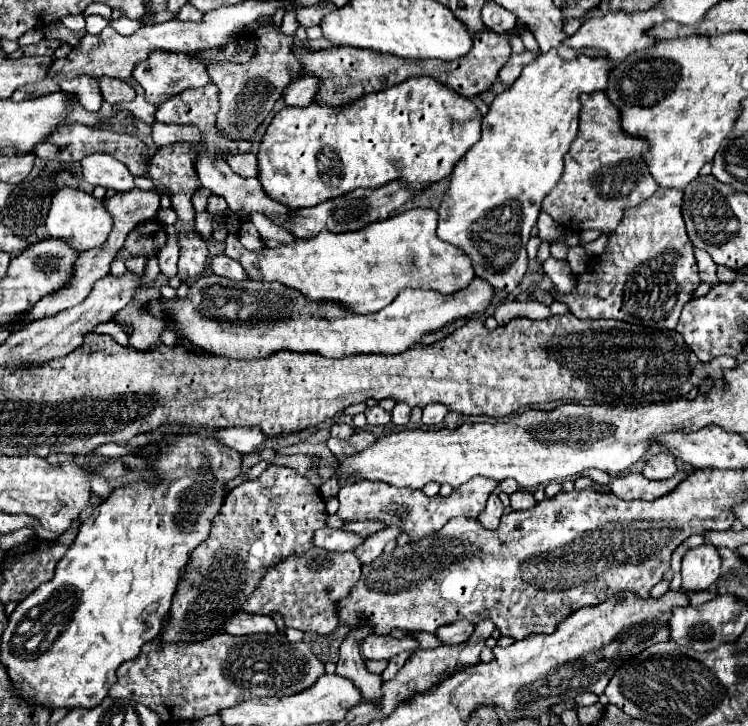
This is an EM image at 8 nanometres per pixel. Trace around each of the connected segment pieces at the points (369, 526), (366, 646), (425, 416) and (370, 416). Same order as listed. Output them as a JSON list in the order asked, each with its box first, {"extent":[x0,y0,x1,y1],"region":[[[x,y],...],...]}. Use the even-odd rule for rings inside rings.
[{"extent":[342,523,384,539],"region":[[[344,523],[344,527],[342,527],[344,531],[348,531],[348,533],[356,533],[356,535],[360,535],[362,539],[366,539],[366,537],[370,537],[372,533],[376,533],[376,531],[380,531],[380,529],[384,529],[384,525],[382,523]]]},{"extent":[362,633,418,659],"region":[[[408,633],[402,639],[392,639],[390,635],[368,635],[362,641],[362,653],[366,659],[392,659],[394,655],[398,655],[400,651],[408,651],[408,649],[416,649],[418,643],[414,641],[414,637]]]},{"extent":[422,405,448,425],"region":[[[428,405],[424,407],[424,413],[422,413],[422,423],[424,425],[436,425],[436,423],[442,423],[442,419],[448,415],[448,409],[444,405]]]},{"extent":[364,405,390,425],"region":[[[378,405],[376,407],[366,407],[364,415],[366,415],[366,419],[368,419],[370,425],[386,425],[386,423],[390,423],[390,413],[384,411]]]}]

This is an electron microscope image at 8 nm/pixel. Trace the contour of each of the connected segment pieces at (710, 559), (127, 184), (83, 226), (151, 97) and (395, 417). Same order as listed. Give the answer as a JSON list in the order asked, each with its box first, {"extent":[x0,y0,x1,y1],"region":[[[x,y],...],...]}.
[{"extent":[682,545,722,591],"region":[[[700,545],[690,549],[682,559],[682,591],[704,591],[720,579],[722,561],[714,545]]]},{"extent":[80,153,134,193],"region":[[[92,153],[84,157],[80,165],[82,165],[82,175],[90,185],[102,185],[118,193],[134,189],[134,177],[120,161],[112,159],[112,155]]]},{"extent":[46,187,112,251],"region":[[[60,187],[52,195],[52,205],[46,217],[46,229],[50,237],[64,237],[70,239],[70,243],[80,251],[88,251],[92,247],[98,247],[106,241],[110,229],[112,229],[112,217],[104,209],[102,201],[98,201],[94,195],[88,195],[74,187]]]},{"extent":[132,51,212,105],"region":[[[156,51],[152,53],[148,59],[139,63],[132,77],[142,85],[144,93],[146,93],[146,101],[150,101],[152,105],[160,105],[164,99],[168,99],[170,95],[182,93],[184,89],[190,87],[204,87],[208,85],[212,79],[206,73],[204,65],[196,59],[192,59],[194,53],[164,53],[164,51]]]},{"extent":[392,403,410,425],"region":[[[396,403],[396,407],[392,409],[392,423],[394,425],[408,425],[410,419],[410,407],[404,403]]]}]

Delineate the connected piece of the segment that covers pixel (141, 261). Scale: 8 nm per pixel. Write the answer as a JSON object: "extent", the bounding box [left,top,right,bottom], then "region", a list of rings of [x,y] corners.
{"extent":[126,257,146,277],"region":[[[132,257],[132,259],[128,259],[126,261],[126,269],[140,277],[144,273],[144,269],[146,269],[146,257]]]}

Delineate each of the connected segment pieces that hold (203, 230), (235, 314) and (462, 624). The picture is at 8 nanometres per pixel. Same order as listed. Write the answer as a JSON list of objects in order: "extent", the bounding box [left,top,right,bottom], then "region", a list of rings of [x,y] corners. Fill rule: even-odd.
[{"extent":[196,211,214,241],"region":[[[208,211],[196,215],[196,229],[198,229],[198,233],[200,233],[206,241],[212,241],[212,219],[214,219],[214,217],[212,217]]]},{"extent":[166,275,496,359],"region":[[[204,275],[196,279],[190,287],[190,293],[186,299],[170,299],[166,301],[166,313],[168,319],[176,323],[174,331],[188,337],[194,345],[212,351],[216,355],[232,357],[232,359],[254,359],[264,357],[272,351],[316,351],[324,357],[350,357],[350,355],[366,355],[366,353],[402,353],[404,349],[420,343],[420,339],[436,331],[452,319],[472,317],[476,313],[486,313],[488,305],[492,303],[496,289],[492,289],[486,281],[474,279],[466,289],[456,291],[452,295],[442,295],[434,291],[424,289],[404,289],[396,295],[396,299],[386,305],[382,311],[360,315],[344,307],[342,303],[332,301],[308,301],[302,293],[296,293],[296,289],[286,289],[286,285],[280,285],[278,281],[232,281],[226,277],[216,275]]]},{"extent":[436,621,474,645],"region":[[[458,621],[452,625],[444,625],[436,631],[436,637],[440,639],[440,645],[460,645],[464,641],[468,641],[468,637],[472,635],[474,625],[468,621]]]}]

